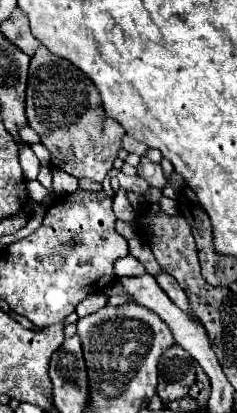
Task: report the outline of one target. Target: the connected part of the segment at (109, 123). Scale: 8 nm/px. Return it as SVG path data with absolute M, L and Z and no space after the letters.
M40 46L30 60L26 116L28 124L42 136L42 144L50 150L56 168L74 178L88 178L94 182L102 182L112 170L126 134L116 120L104 114L94 82L78 70L72 72L72 66L64 58L54 56L46 46Z

